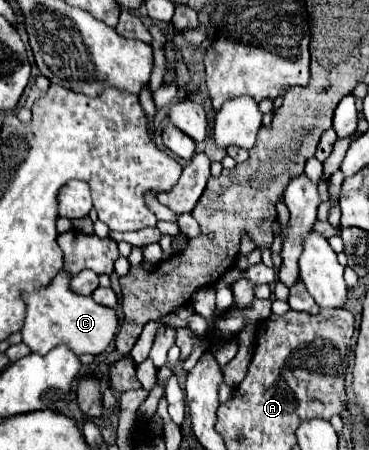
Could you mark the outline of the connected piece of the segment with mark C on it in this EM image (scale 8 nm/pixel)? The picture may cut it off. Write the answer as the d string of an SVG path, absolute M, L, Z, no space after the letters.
M59 271L49 285L39 287L33 293L21 293L23 301L27 303L27 317L21 329L23 343L37 353L49 353L55 345L67 343L77 355L99 355L109 347L113 335L117 333L117 313L115 309L95 303L93 297L73 293L69 281L71 275L67 271Z

